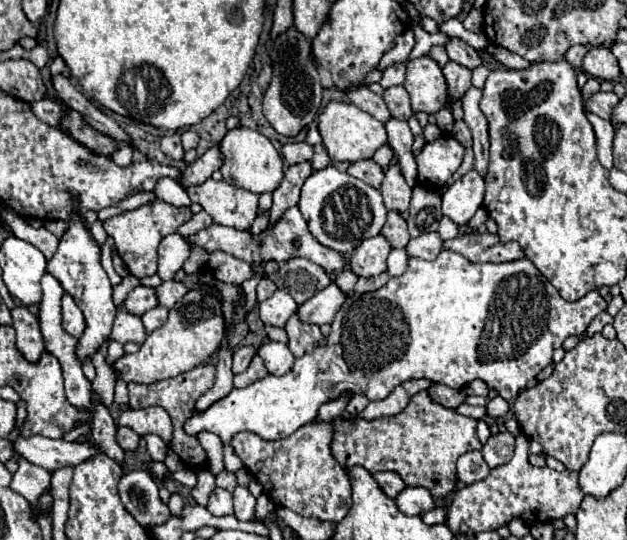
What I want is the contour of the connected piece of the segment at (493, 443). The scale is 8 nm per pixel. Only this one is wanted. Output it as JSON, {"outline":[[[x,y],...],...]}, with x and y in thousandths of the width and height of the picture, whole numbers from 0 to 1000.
{"outline":[[[810,798],[781,809],[769,828],[769,846],[781,869],[810,857],[817,839],[820,839],[820,806]]]}

